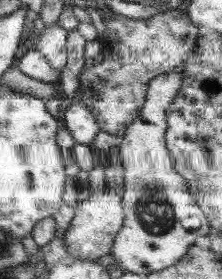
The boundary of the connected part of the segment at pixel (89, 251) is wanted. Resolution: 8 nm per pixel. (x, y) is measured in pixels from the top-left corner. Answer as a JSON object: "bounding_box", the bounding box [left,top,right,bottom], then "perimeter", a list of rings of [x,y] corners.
{"bounding_box":[66,192,125,261],"perimeter":[[[113,192],[93,193],[86,200],[82,200],[76,207],[73,222],[66,231],[66,248],[74,257],[82,261],[96,261],[111,254],[114,243],[125,225],[125,206],[123,195]]]}

